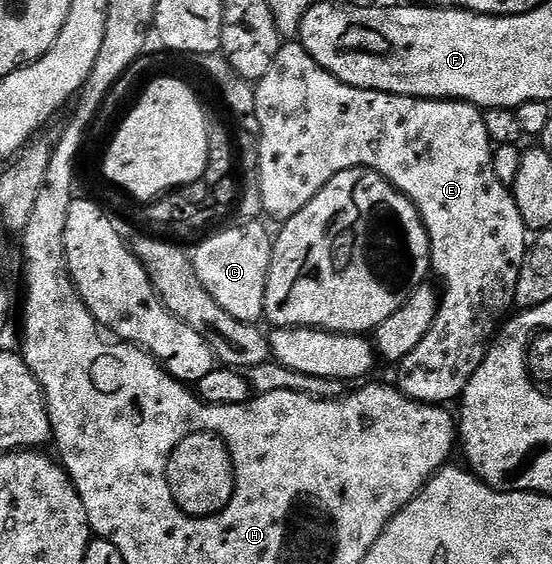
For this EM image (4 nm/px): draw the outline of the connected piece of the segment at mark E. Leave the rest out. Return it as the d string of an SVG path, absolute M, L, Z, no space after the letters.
M300 42L282 43L279 54L275 54L275 62L271 62L271 70L267 70L267 74L263 74L263 78L256 81L255 89L253 113L258 116L259 122L255 179L258 182L259 194L262 196L262 213L265 216L274 216L277 222L290 220L295 214L299 214L299 210L303 210L303 206L307 206L307 202L311 202L311 198L315 198L315 194L319 194L319 190L323 190L323 186L327 186L327 182L331 182L331 178L335 178L335 174L343 174L343 170L352 168L369 168L372 172L377 172L383 178L387 178L387 182L396 186L419 210L423 218L423 226L431 242L431 272L434 277L438 276L445 283L445 292L443 288L440 293L441 305L435 314L435 322L431 322L431 330L427 330L423 342L419 342L419 346L415 346L415 350L411 350L411 354L407 354L407 358L403 358L396 369L398 372L395 384L404 396L409 396L421 404L445 406L450 403L448 400L456 401L464 394L467 382L471 382L475 370L479 370L479 366L485 361L490 344L494 343L499 329L514 311L515 286L519 286L519 270L523 266L527 251L527 239L525 240L527 229L519 214L519 206L515 202L512 191L506 184L499 182L499 178L495 178L495 166L493 165L495 145L493 139L487 134L484 111L475 107L474 104L466 104L464 100L420 100L414 96L396 96L386 92L352 88L339 78L335 78L335 74L323 70L323 66L319 66L319 62L315 62L311 54L307 54L307 50Z

